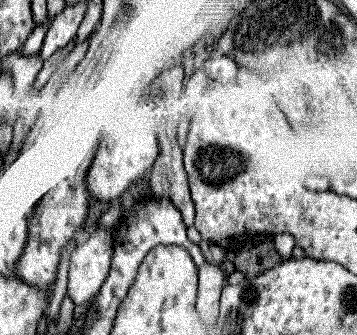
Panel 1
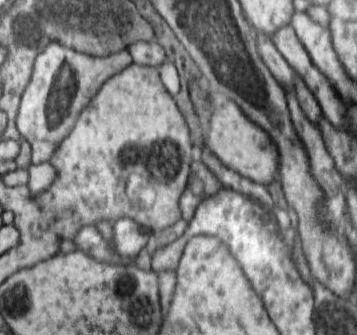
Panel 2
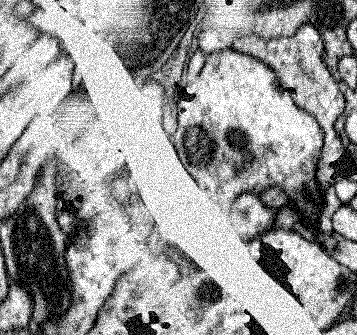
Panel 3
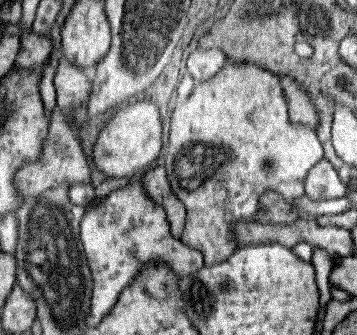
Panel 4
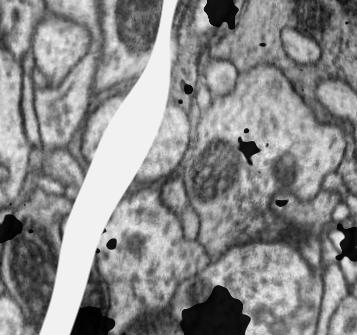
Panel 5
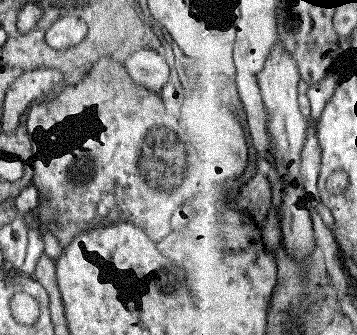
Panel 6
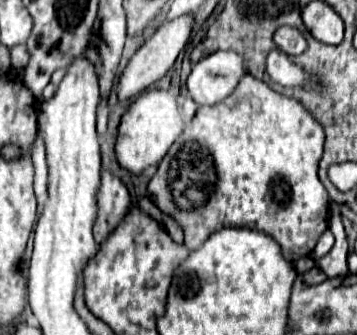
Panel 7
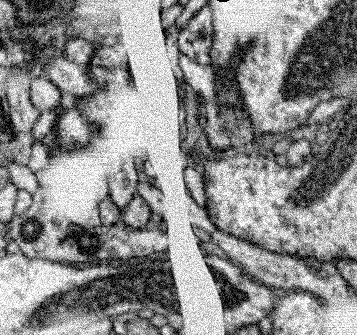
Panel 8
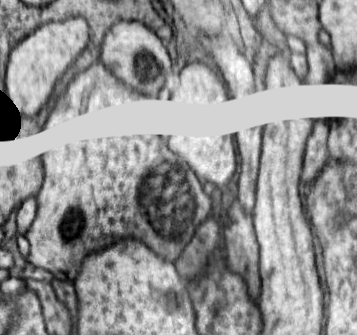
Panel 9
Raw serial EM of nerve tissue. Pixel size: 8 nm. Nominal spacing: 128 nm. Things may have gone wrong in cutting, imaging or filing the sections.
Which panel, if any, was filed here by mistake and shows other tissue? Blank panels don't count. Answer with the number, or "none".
8

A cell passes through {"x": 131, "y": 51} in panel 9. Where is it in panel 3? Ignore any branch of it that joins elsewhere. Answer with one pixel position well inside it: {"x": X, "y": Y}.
{"x": 210, "y": 40}

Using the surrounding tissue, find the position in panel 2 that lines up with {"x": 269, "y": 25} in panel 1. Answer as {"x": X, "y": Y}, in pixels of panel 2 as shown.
{"x": 89, "y": 15}

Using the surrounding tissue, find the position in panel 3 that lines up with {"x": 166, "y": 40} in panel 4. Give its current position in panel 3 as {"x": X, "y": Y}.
{"x": 179, "y": 19}

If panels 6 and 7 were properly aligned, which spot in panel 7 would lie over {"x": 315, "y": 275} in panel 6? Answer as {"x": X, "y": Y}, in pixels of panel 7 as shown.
{"x": 41, "y": 267}

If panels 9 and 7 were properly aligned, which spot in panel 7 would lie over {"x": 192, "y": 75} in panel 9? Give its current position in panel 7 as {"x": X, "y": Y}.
{"x": 163, "y": 95}

